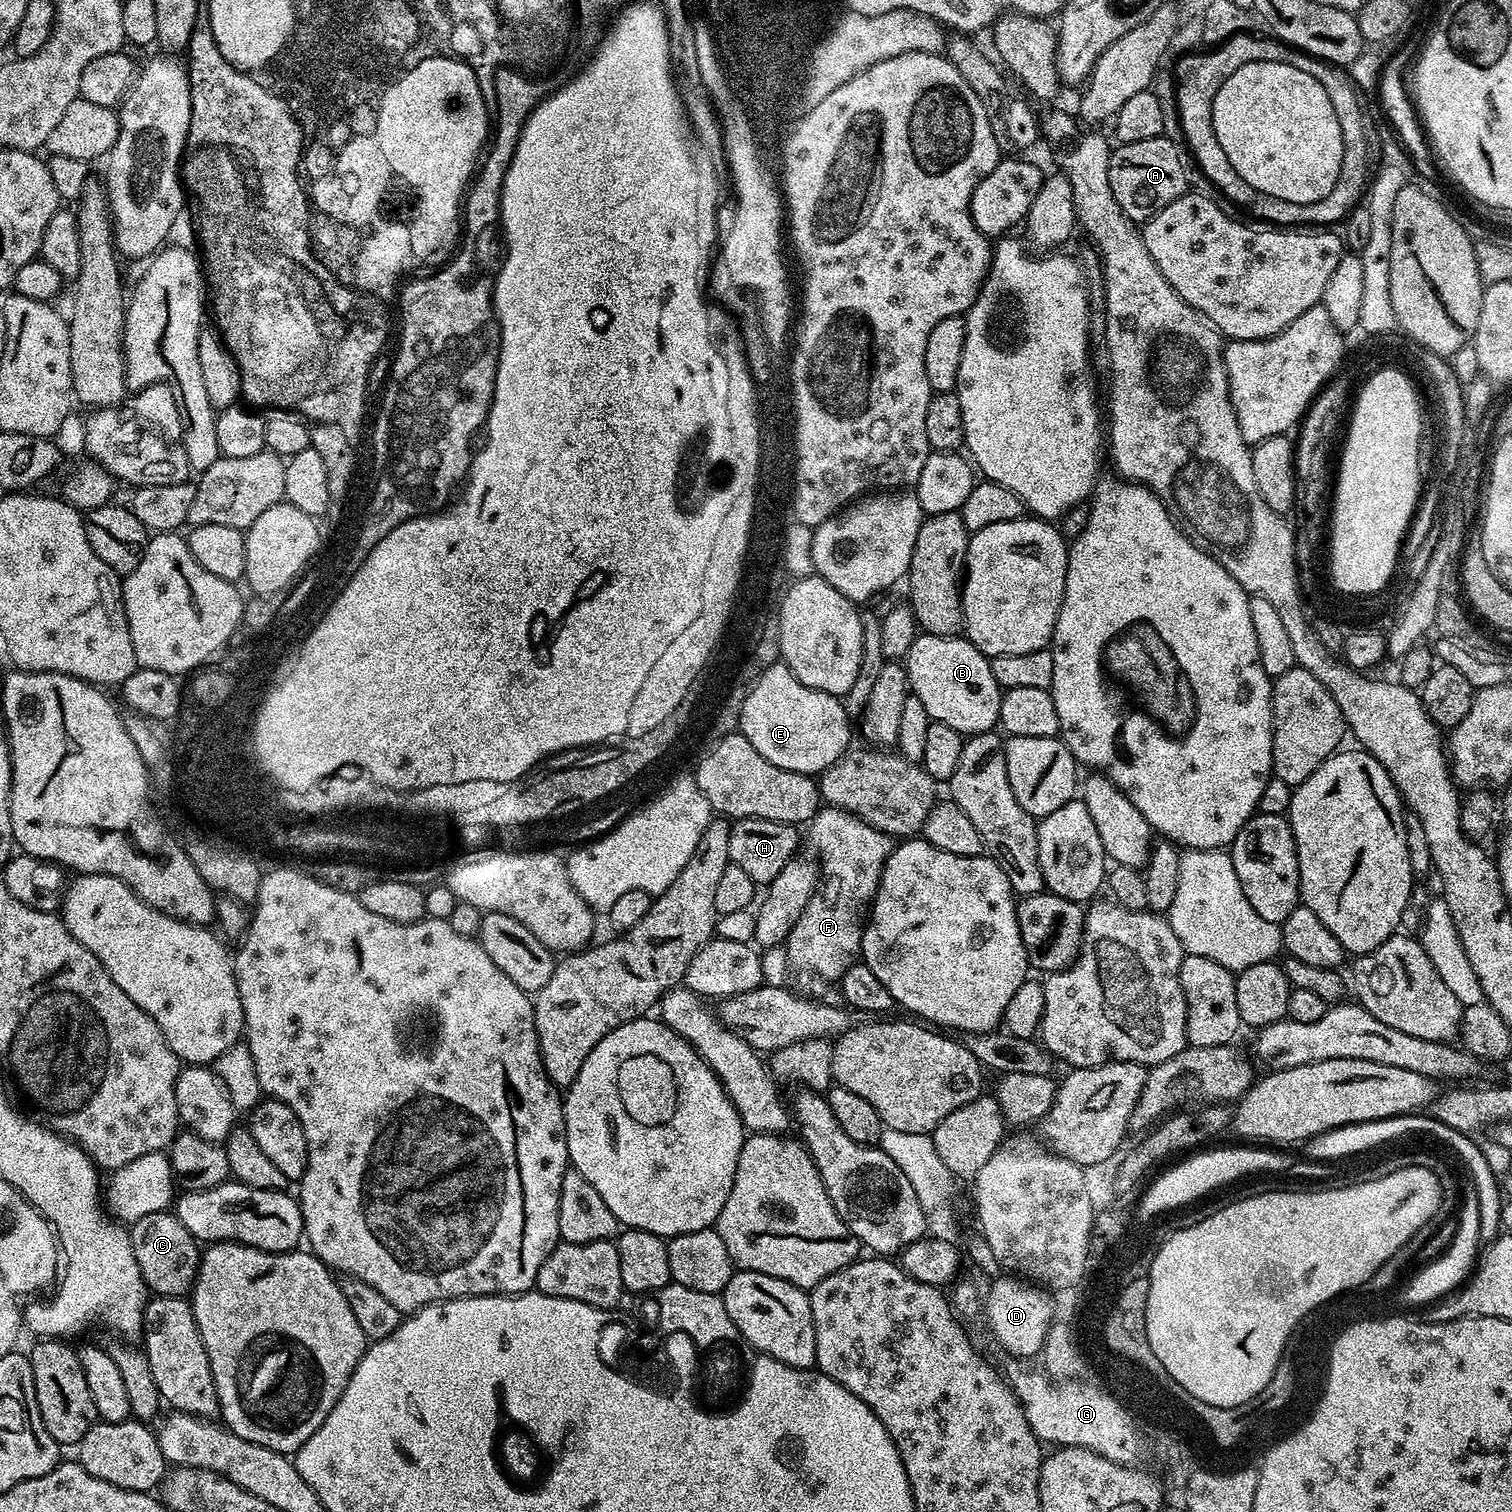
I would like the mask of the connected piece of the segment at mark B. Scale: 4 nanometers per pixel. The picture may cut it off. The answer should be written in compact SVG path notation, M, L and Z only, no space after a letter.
M917 635L906 657L911 695L922 702L929 721L937 720L965 734L990 732L1000 718L1002 689L994 678L989 657L983 656L967 638Z

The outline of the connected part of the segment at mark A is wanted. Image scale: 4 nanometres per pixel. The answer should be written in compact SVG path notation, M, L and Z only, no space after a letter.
M1167 135L1146 138L1146 142L1120 144L1110 158L1110 190L1118 206L1133 222L1147 222L1158 210L1170 206L1189 191L1188 168Z

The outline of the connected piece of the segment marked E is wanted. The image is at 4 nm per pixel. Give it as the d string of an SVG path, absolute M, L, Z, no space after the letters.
M783 662L772 664L755 684L752 695L745 698L746 706L742 706L738 731L762 758L782 766L782 770L819 774L849 751L850 712L837 697L798 682Z

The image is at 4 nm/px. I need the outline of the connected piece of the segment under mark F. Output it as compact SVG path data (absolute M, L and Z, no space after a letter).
M831 806L821 807L807 825L806 840L816 851L814 856L819 861L820 882L802 918L798 918L788 936L788 962L793 969L809 968L814 975L836 982L860 956L866 909L876 898L884 863L893 850L894 840L888 833L867 824L862 817Z

